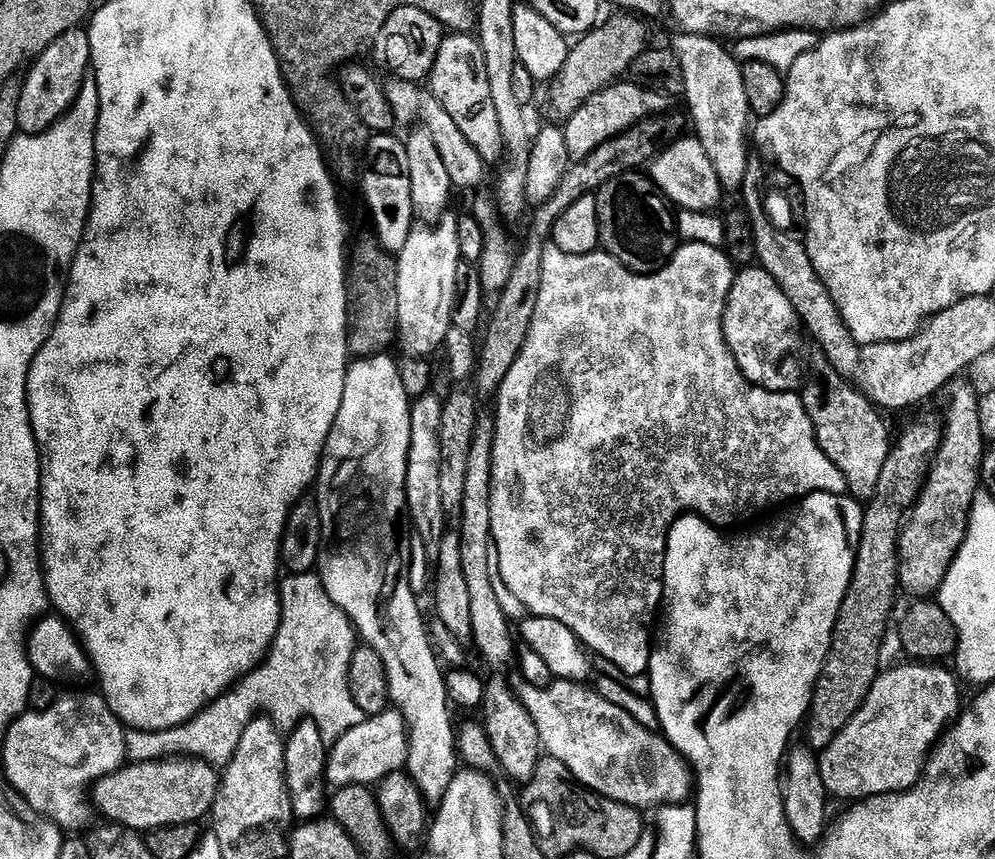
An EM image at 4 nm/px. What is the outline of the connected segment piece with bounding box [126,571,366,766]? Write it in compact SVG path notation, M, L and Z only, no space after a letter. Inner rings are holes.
M315 571L285 575L279 585L280 629L268 649L268 655L243 680L233 684L224 695L182 726L165 732L129 731L126 736L128 756L133 761L161 762L169 758L195 758L213 766L227 766L232 761L234 750L238 750L238 742L242 742L242 734L246 734L246 726L250 726L250 722L263 713L260 712L263 708L269 711L270 718L281 730L291 730L302 720L316 720L328 742L335 742L342 734L346 734L346 730L354 730L354 726L366 719L350 694L350 658L354 658L358 647L358 633L350 618L336 605L334 598L326 594L326 586Z

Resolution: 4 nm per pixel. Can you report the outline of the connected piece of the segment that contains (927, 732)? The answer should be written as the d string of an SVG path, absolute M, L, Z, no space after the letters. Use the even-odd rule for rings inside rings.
M904 662L901 668L892 668L881 671L876 677L874 686L870 690L868 697L864 699L864 705L858 710L858 714L854 714L854 718L842 730L842 734L838 734L838 738L834 738L834 742L825 752L822 753L822 771L824 773L824 785L828 788L829 797L840 800L848 800L847 802L859 802L861 800L871 800L874 796L890 796L898 792L910 792L923 781L925 771L928 767L928 761L940 744L942 737L949 731L950 726L955 725L962 711L960 705L960 687L961 681L958 679L955 671L947 672L944 666L937 666L935 663L921 662Z

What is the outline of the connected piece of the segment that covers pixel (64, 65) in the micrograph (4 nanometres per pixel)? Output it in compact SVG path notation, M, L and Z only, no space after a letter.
M83 27L66 30L62 38L54 38L54 42L50 42L46 51L37 56L27 69L28 77L22 80L18 102L18 126L23 135L37 136L48 131L71 110L72 104L86 87L84 79L87 76L89 79L91 63L90 38Z

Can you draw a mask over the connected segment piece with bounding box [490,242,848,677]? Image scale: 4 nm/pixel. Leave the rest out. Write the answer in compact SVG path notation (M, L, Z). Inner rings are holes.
M681 243L672 256L672 261L660 271L651 274L641 274L631 272L624 264L619 264L613 256L606 251L594 251L590 254L566 254L554 246L549 246L545 250L545 258L542 259L542 284L541 296L538 298L538 306L534 312L532 325L529 328L529 336L525 340L524 349L520 352L517 361L514 362L513 369L505 378L503 385L503 395L512 396L508 404L516 412L500 412L494 421L496 429L496 441L494 442L494 470L492 471L492 493L490 494L490 526L492 527L492 543L494 545L494 564L498 569L499 583L505 584L509 591L518 598L527 608L533 617L545 616L546 618L558 619L565 623L577 635L588 650L595 655L600 655L602 659L609 660L618 671L624 672L625 677L642 676L648 671L648 663L652 657L654 647L654 628L652 623L657 623L658 613L664 603L664 552L668 548L668 531L672 528L672 523L679 520L685 514L695 514L703 516L711 524L716 525L721 530L731 529L731 524L740 524L743 520L748 520L751 516L756 516L759 512L764 512L767 508L772 508L775 504L787 505L789 502L799 501L812 492L825 492L826 494L847 493L846 478L842 478L842 470L826 458L826 454L818 446L818 438L814 434L814 428L810 418L804 409L803 399L796 392L768 392L764 388L757 388L754 384L749 384L742 374L734 354L728 349L728 343L724 337L724 311L728 295L732 289L732 284L736 280L737 269L732 268L728 261L727 251L724 248L715 248L705 244Z

